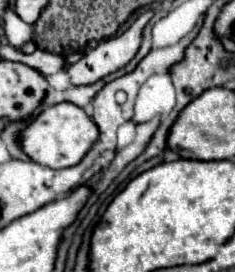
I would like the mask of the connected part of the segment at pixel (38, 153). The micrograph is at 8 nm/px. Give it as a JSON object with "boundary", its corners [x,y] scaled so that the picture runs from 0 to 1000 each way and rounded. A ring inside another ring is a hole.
{"boundary":[[[255,375],[238,390],[162,412],[128,441],[128,456],[85,485],[77,529],[94,559],[153,603],[204,618],[289,618],[323,610],[357,581],[357,566],[383,551],[409,507],[417,507],[417,471],[391,449],[391,434],[366,426],[366,412],[340,390],[306,375]]]}

